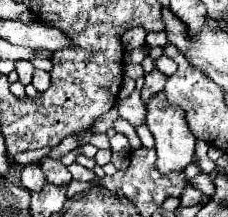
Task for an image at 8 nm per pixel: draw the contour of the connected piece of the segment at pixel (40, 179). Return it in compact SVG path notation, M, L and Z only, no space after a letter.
M26 165L20 175L20 183L28 191L40 191L46 185L46 177L42 175L42 169L38 165Z

